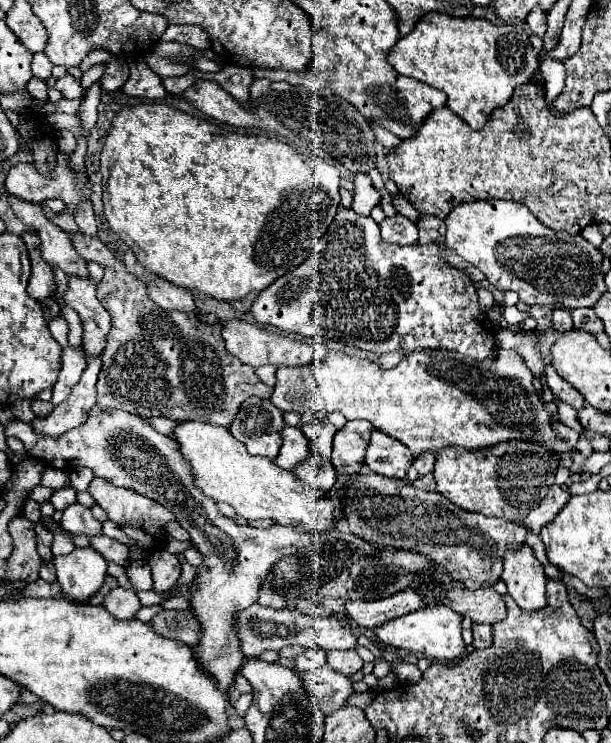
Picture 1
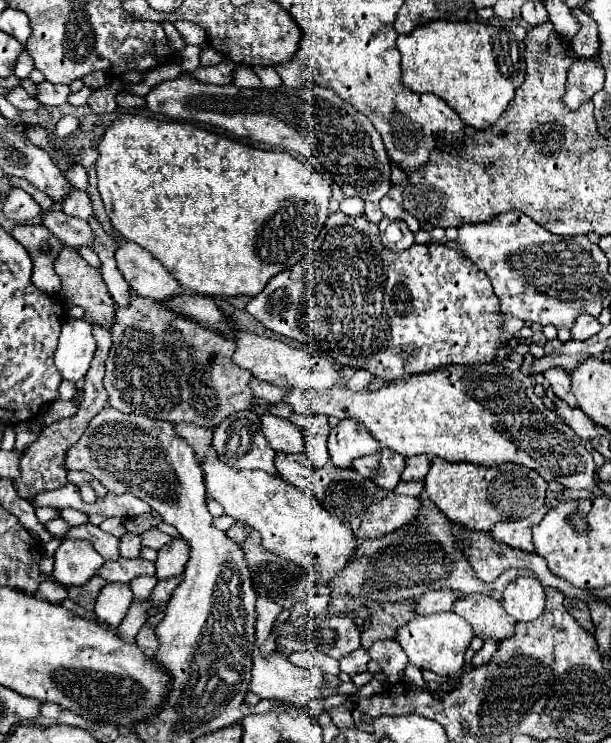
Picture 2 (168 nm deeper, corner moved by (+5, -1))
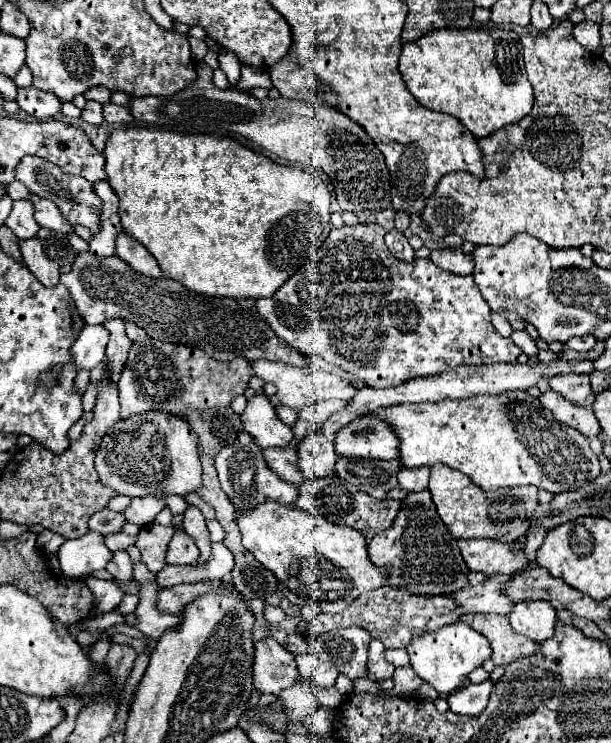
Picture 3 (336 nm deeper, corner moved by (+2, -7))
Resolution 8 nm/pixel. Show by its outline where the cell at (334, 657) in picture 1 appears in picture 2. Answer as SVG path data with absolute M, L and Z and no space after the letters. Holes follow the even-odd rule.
M360 647L360 649L356 649L356 653L350 653L348 657L340 659L340 669L352 677L356 673L368 671L368 661L370 661L368 651Z

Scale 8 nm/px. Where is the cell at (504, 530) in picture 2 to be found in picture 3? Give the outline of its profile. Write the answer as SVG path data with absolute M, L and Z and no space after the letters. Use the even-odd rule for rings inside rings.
M461 539L459 549L461 549L461 555L463 555L467 567L471 571L481 571L487 577L495 575L495 573L507 575L513 571L523 571L529 565L525 549L523 549L523 555L511 555L511 543L503 543L503 541L495 541L495 539Z

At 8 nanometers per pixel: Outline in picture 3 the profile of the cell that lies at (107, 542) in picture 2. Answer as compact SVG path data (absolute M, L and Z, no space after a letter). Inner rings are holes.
M113 551L111 563L107 563L105 567L115 579L119 581L127 581L133 577L133 569L131 569L131 559L125 551Z

